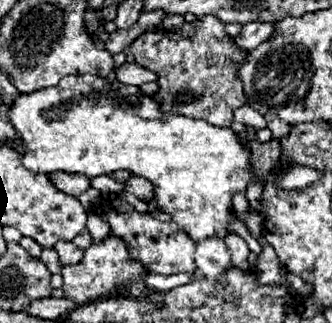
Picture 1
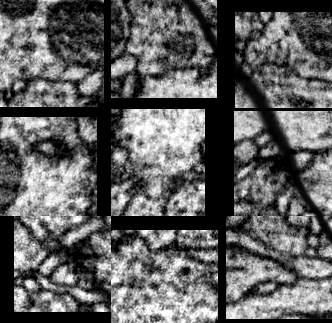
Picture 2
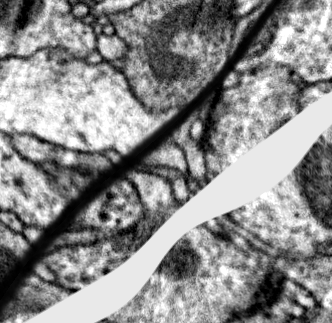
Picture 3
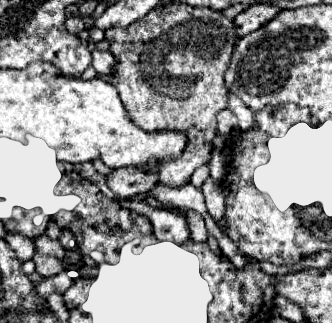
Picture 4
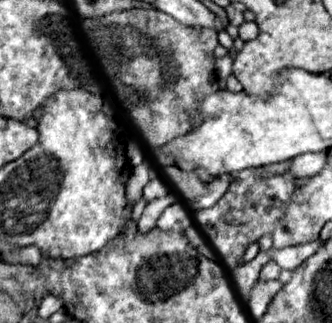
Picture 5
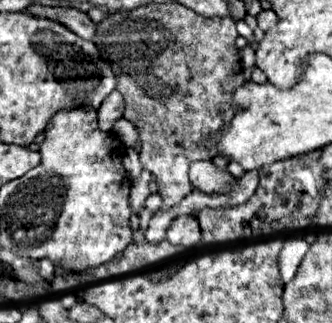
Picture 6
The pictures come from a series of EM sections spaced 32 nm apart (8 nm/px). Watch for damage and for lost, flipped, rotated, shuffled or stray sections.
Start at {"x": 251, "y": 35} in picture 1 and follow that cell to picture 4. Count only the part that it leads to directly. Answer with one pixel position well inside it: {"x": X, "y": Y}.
{"x": 255, "y": 18}

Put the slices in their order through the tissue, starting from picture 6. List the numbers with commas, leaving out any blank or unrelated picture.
6, 5, 4, 3, 2, 1

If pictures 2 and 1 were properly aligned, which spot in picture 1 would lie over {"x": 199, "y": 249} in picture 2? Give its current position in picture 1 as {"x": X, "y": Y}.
{"x": 171, "y": 275}

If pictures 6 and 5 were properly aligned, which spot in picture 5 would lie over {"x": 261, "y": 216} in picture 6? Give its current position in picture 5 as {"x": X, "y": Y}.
{"x": 228, "y": 218}

